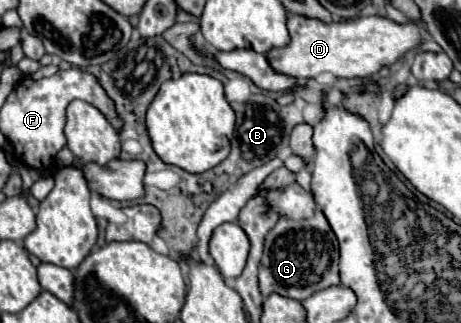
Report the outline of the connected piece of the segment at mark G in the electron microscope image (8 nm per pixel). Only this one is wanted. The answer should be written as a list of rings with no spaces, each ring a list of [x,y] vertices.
[[[321,211],[305,221],[281,217],[265,237],[265,251],[259,265],[259,289],[263,297],[279,293],[303,301],[313,293],[339,283],[339,243]]]

